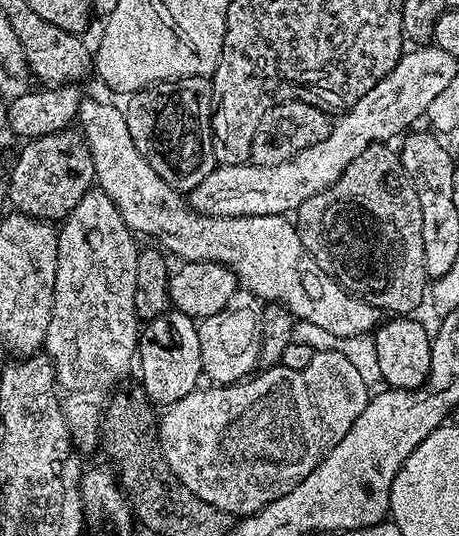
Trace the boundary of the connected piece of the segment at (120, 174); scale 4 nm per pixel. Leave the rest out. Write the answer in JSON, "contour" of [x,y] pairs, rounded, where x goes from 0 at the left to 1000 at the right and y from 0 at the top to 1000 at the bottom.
{"contour":[[[185,185],[168,203],[163,226],[174,248],[185,256],[185,272],[198,282],[209,343],[224,356],[233,356],[233,364],[242,364],[251,386],[259,386],[259,401],[268,401],[268,416],[277,416],[277,424],[294,438],[309,444],[336,442],[344,450],[336,451],[362,474],[379,472],[381,478],[394,479],[386,483],[397,489],[458,487],[490,494],[510,509],[519,526],[571,563],[614,569],[645,597],[686,603],[693,610],[721,618],[721,625],[804,625],[830,604],[832,578],[800,565],[791,556],[758,547],[728,517],[717,517],[712,506],[704,506],[704,498],[695,498],[695,491],[686,491],[669,461],[660,461],[645,418],[627,403],[601,397],[545,405],[462,405],[429,397],[412,388],[405,369],[355,334],[346,334],[346,326],[338,326],[338,317],[329,313],[329,304],[320,304],[312,289],[303,289],[294,259],[285,259],[285,244],[277,244],[272,213],[261,201],[253,203],[229,188]]]}

